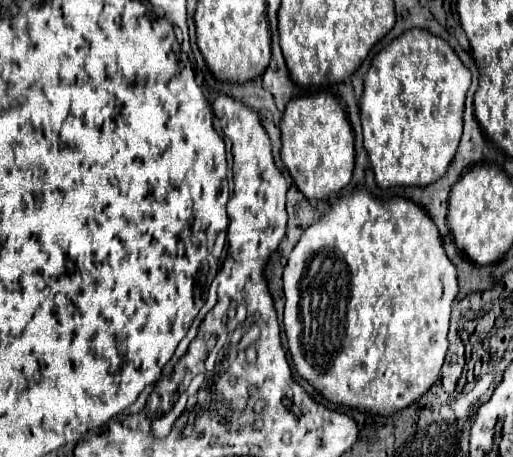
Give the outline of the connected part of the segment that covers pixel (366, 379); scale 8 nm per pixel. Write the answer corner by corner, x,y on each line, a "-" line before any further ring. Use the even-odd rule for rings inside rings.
355,190
347,198
341,198
337,204
329,208
327,214
319,218
319,222
311,224
303,234
297,246
291,250
289,264
283,272
283,292
285,292
285,334
289,340
289,352
295,362
297,372
309,380
327,400
339,402
351,408
359,408
373,414
391,414
395,410
407,408
417,398
421,398
439,378
445,354
447,354
447,332
449,332
449,314
451,304
459,292
457,274
453,262
447,258
443,250
441,236
431,224
431,218
423,208
405,198
391,198
387,202
377,200
367,190

